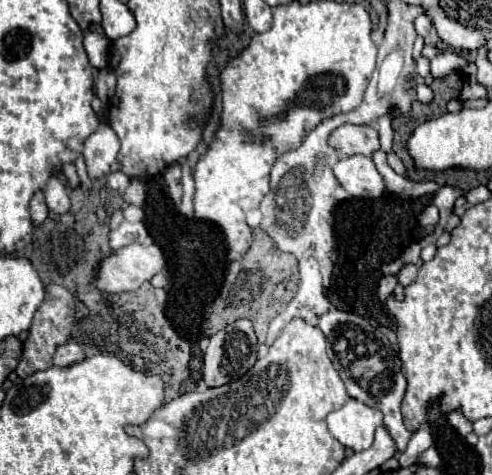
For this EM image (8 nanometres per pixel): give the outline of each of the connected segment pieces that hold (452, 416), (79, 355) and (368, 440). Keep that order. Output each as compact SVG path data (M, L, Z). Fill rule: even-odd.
M458 408L458 410L452 410L450 414L448 414L448 422L458 430L458 434L462 434L462 436L468 436L470 432L472 432L472 422L462 414L462 410Z
M68 340L66 344L56 348L54 354L54 366L68 366L72 362L80 362L84 358L84 350L74 340Z
M350 398L340 410L328 414L330 434L354 452L366 450L374 442L374 430L380 426L380 410Z

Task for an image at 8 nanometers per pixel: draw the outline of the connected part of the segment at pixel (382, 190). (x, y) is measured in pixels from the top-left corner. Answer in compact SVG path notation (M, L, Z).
M350 156L334 166L334 174L344 190L356 198L380 198L386 194L386 184L382 174L376 170L374 162L366 156Z

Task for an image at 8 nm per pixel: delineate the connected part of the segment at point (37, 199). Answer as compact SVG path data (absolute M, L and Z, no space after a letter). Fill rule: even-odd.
M36 192L34 198L32 198L32 202L30 202L30 216L32 216L34 226L40 226L48 218L48 208L46 208L42 192Z

